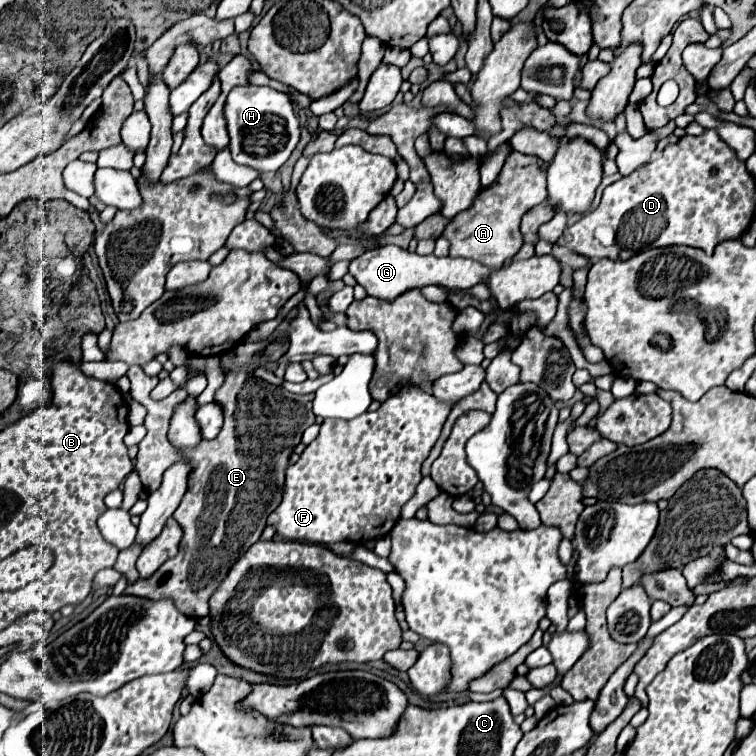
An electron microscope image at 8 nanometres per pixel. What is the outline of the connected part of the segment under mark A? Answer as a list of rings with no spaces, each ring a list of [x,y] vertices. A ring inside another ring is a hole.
[[[512,149],[496,181],[488,187],[482,187],[474,203],[446,225],[442,237],[450,241],[450,257],[468,257],[492,269],[506,265],[522,247],[522,215],[534,205],[546,201],[546,169],[548,163],[540,161],[540,157],[524,155]]]

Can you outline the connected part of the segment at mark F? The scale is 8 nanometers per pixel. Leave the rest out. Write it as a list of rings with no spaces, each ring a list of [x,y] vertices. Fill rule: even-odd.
[[[404,385],[398,393],[390,395],[378,411],[366,411],[350,421],[324,421],[320,435],[304,449],[300,459],[286,469],[282,501],[278,509],[270,513],[268,525],[276,529],[278,537],[310,543],[368,543],[388,535],[402,507],[416,495],[416,485],[422,479],[422,463],[438,441],[448,413],[450,407],[438,403],[422,387]]]

